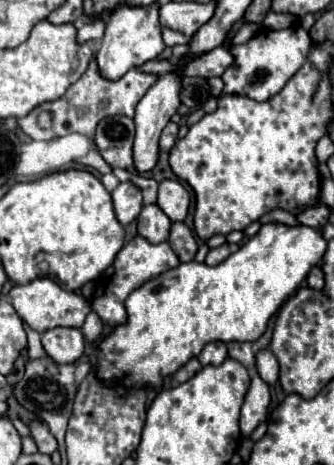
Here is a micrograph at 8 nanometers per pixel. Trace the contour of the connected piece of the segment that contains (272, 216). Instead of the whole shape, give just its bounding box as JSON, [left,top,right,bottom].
[259,209,301,227]

